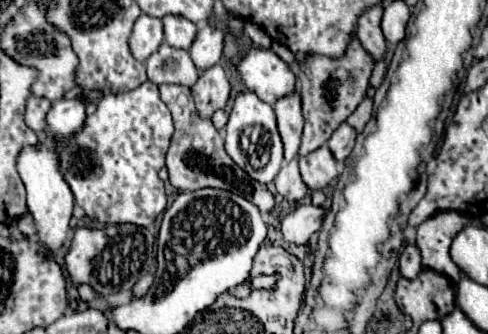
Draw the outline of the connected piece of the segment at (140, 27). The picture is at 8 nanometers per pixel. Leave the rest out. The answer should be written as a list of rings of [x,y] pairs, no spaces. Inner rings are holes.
[[[140,15],[134,23],[130,37],[130,51],[138,61],[146,61],[164,41],[164,25],[160,19],[150,15]]]

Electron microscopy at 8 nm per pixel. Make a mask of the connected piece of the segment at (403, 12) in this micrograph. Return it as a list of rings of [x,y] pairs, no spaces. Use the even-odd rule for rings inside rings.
[[[392,1],[392,5],[388,5],[384,9],[382,33],[384,33],[388,43],[398,45],[404,39],[408,19],[410,19],[410,9],[408,9],[408,5],[404,1]]]

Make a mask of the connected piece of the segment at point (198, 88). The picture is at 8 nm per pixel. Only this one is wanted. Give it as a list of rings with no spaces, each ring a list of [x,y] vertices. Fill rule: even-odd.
[[[214,65],[200,73],[200,79],[192,87],[196,109],[200,117],[212,117],[214,111],[224,109],[230,99],[230,83],[220,65]]]

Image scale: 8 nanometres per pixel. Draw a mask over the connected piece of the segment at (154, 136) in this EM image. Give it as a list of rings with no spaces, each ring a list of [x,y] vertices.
[[[146,81],[132,91],[102,97],[96,113],[88,115],[84,129],[74,141],[64,141],[60,153],[64,179],[86,215],[104,225],[132,223],[150,227],[168,205],[158,171],[166,165],[172,133],[172,115],[160,101],[154,83]]]

